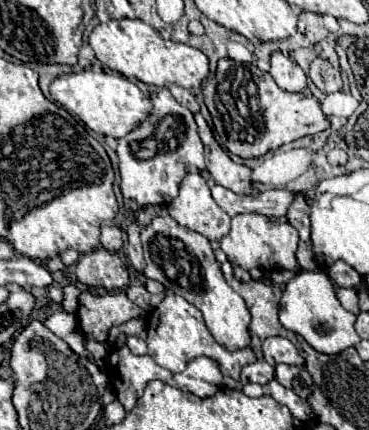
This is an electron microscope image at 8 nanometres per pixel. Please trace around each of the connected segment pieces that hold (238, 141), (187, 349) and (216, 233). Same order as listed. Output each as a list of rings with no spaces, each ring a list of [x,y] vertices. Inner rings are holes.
[[[231,58],[219,60],[213,80],[207,80],[203,86],[203,94],[219,142],[241,158],[261,158],[269,150],[329,128],[329,120],[321,112],[321,104],[315,96],[281,90],[267,72],[259,78],[255,64],[247,68],[247,64],[237,64]]]
[[[167,292],[165,298],[159,302],[159,306],[151,312],[151,318],[147,320],[147,354],[163,368],[171,372],[183,372],[185,364],[191,358],[207,356],[215,360],[223,372],[223,376],[231,376],[233,380],[239,380],[241,368],[255,360],[253,350],[239,350],[239,352],[227,352],[221,344],[215,342],[211,332],[205,326],[203,314],[187,302],[183,296],[175,296],[173,292]]]
[[[187,174],[183,178],[177,198],[167,209],[169,216],[181,226],[209,240],[221,240],[229,232],[229,216],[215,204],[201,174]]]

